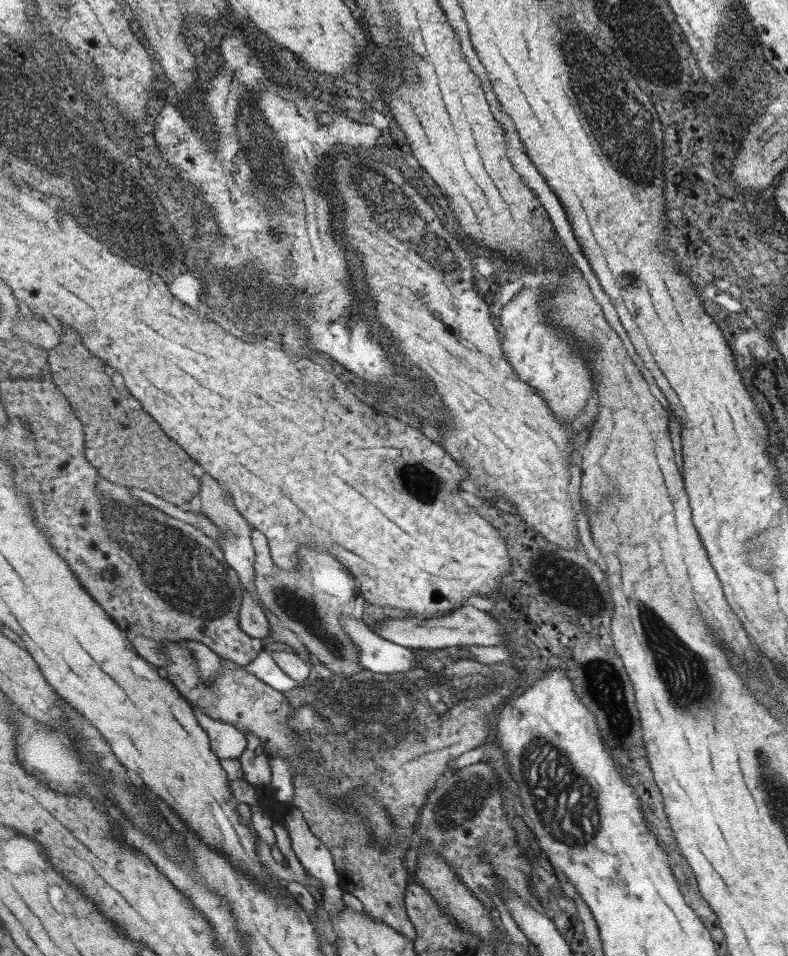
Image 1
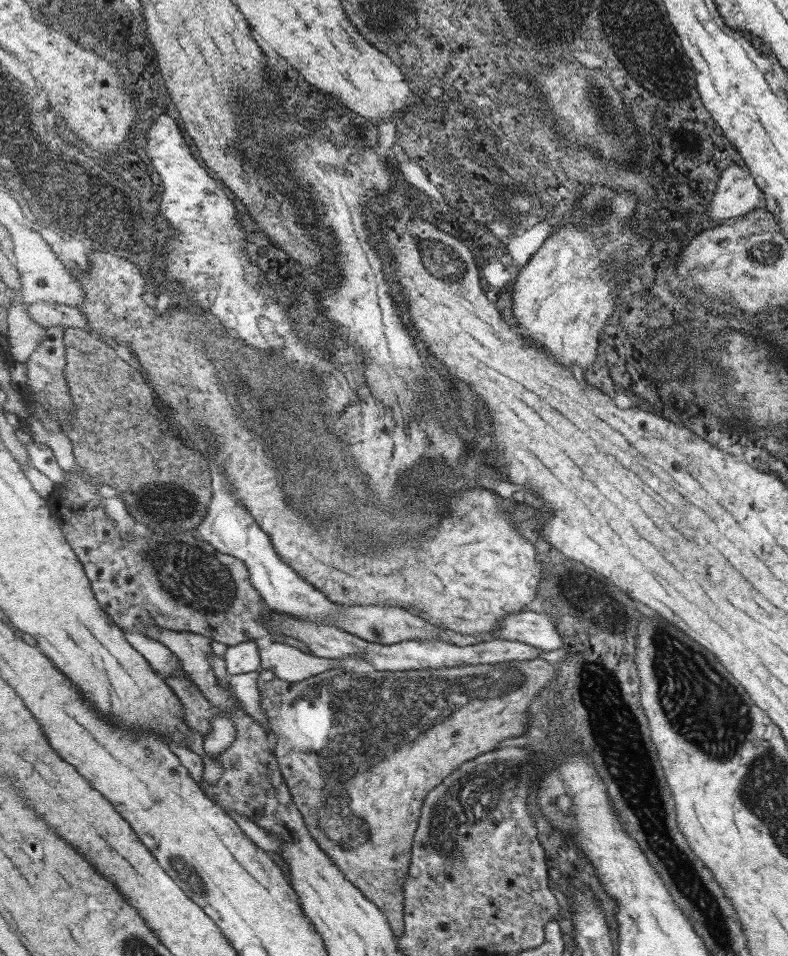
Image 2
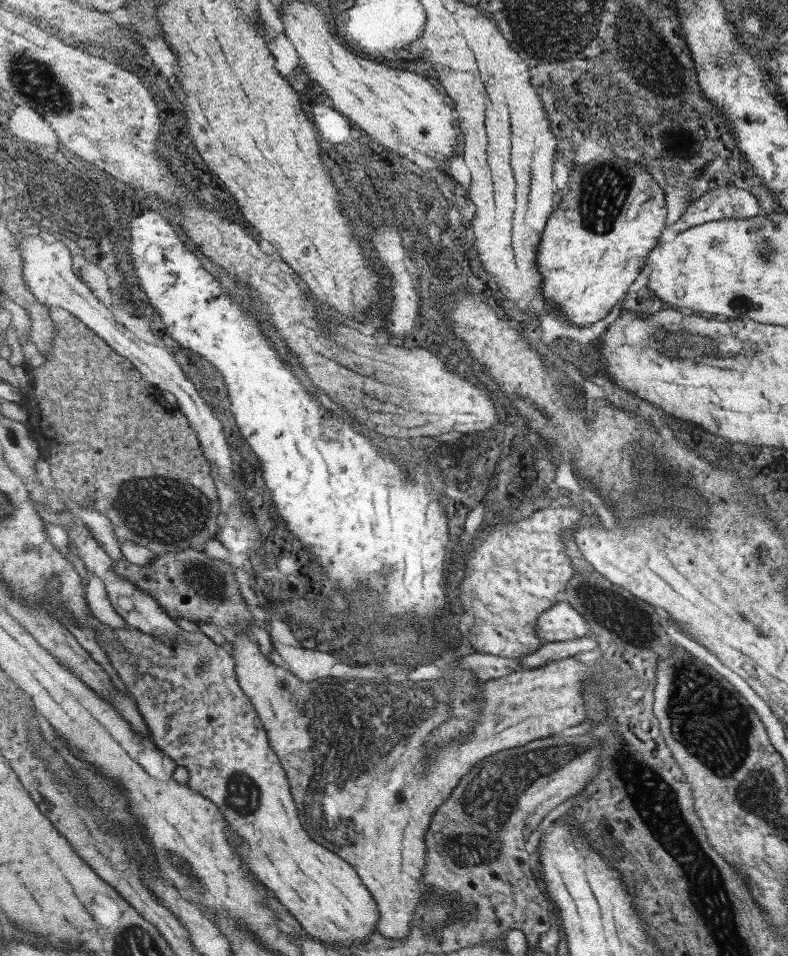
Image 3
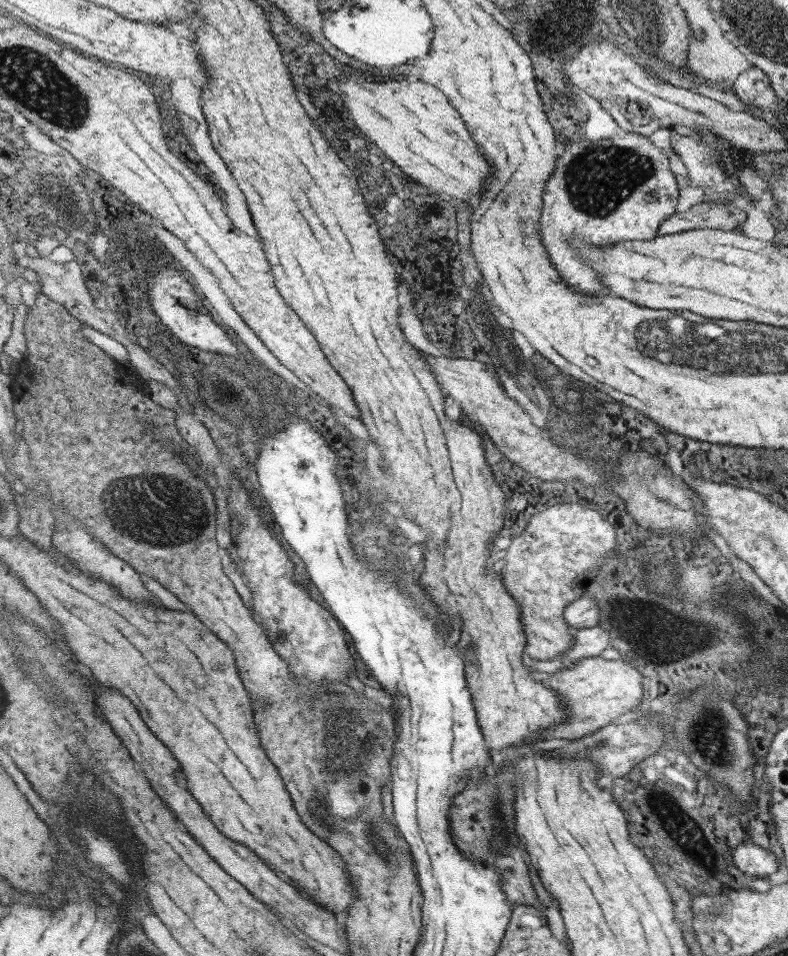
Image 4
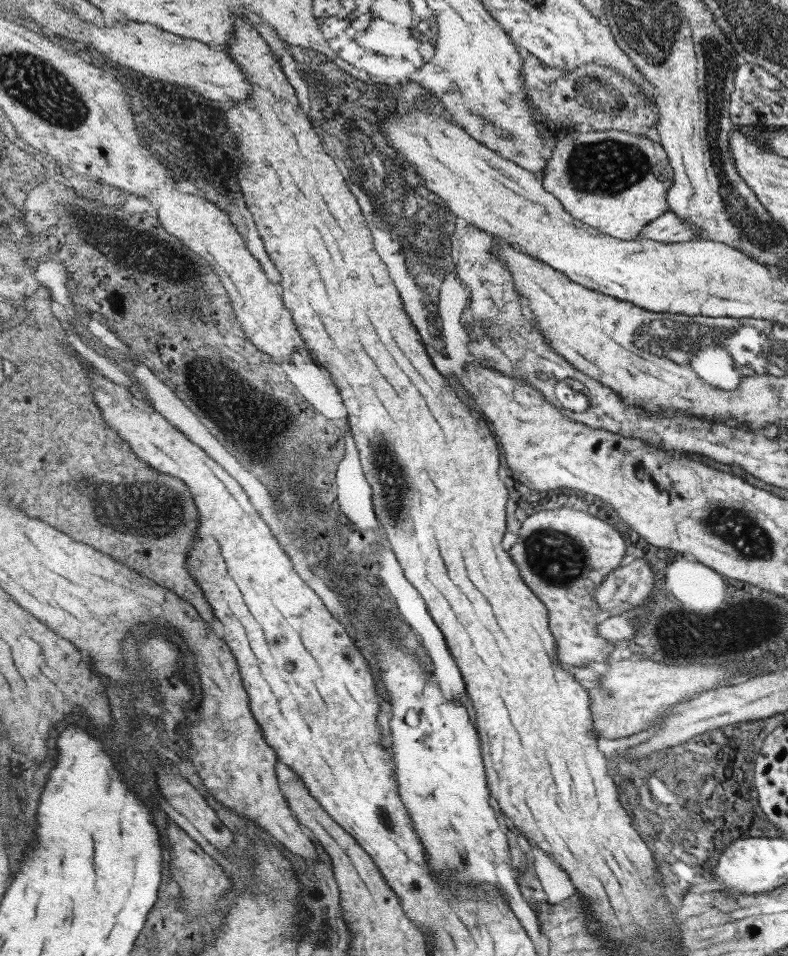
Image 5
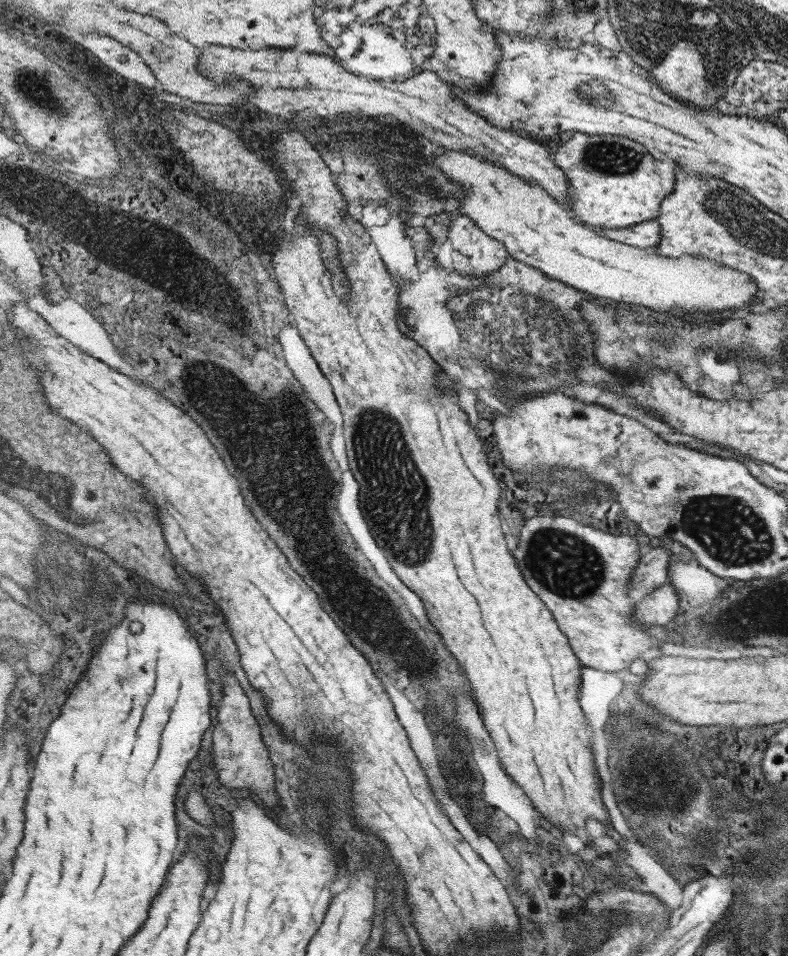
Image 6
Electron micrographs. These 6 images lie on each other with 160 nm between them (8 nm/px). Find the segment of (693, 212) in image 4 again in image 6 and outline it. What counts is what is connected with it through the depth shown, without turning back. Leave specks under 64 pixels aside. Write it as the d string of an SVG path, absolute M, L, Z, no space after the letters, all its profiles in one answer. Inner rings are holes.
M653 219L627 227L626 229L615 230L597 228L596 226L589 227L596 233L602 234L607 238L615 239L617 242L625 242L639 248L657 248L659 241L662 239L661 225L660 222L657 222L657 219Z

